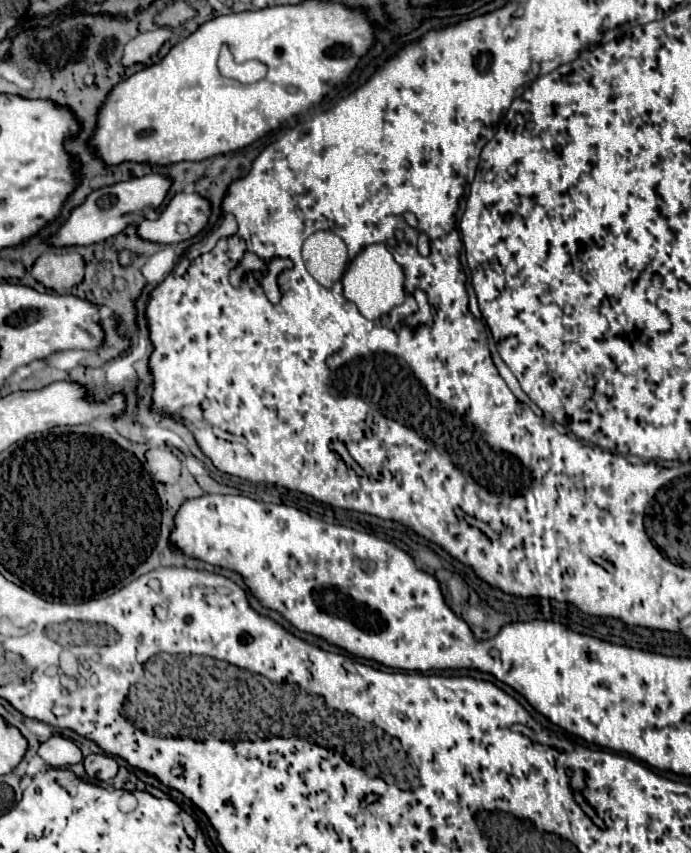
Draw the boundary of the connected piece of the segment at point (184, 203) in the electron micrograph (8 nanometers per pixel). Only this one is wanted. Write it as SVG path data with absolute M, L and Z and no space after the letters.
M178 192L156 220L140 220L136 234L156 244L176 244L196 236L208 222L210 204L198 194Z

